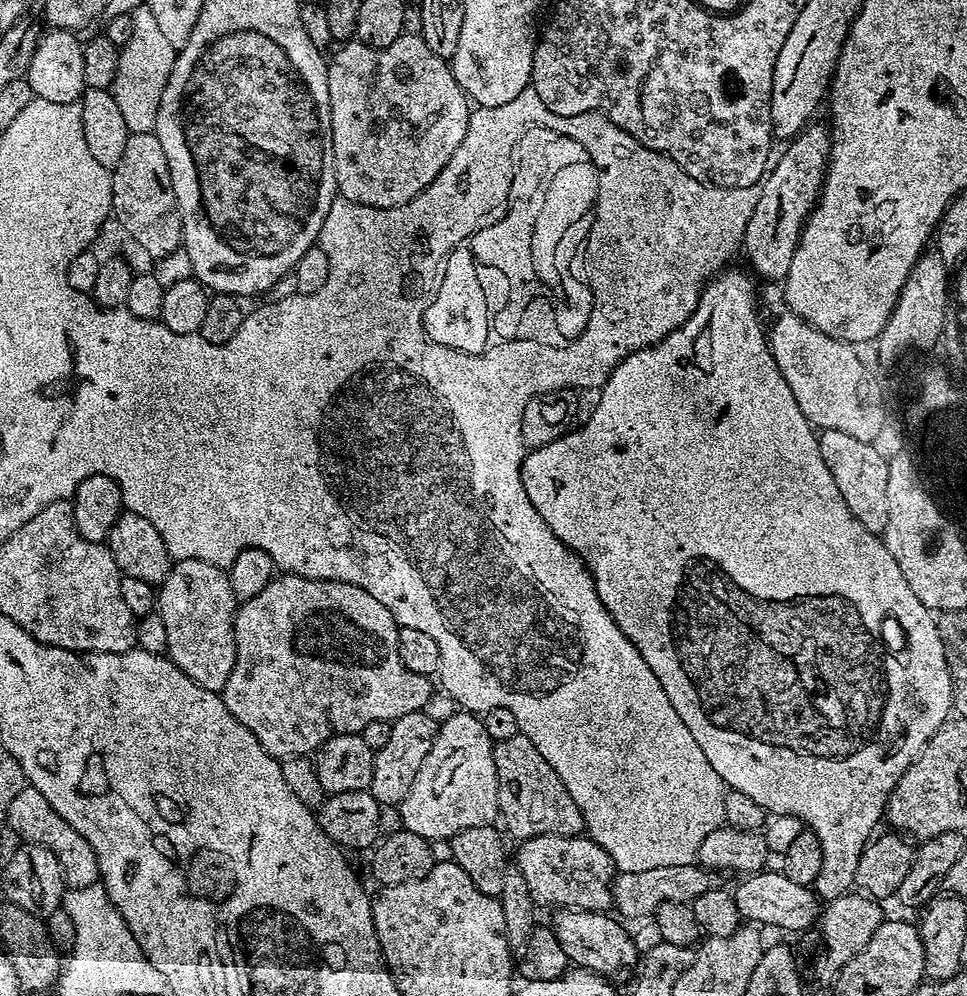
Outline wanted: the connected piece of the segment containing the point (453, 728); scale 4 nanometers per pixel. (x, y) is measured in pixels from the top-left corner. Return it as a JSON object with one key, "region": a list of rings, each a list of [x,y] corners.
{"region":[[[457,710],[439,725],[432,749],[426,754],[412,789],[398,806],[403,831],[418,834],[426,841],[451,841],[462,830],[495,825],[500,815],[498,774],[492,753],[493,741],[481,717]]]}

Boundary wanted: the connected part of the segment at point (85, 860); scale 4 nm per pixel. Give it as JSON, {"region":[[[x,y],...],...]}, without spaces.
{"region":[[[31,786],[18,790],[18,794],[10,798],[6,827],[14,835],[21,836],[19,839],[23,843],[37,844],[60,857],[60,874],[65,889],[85,888],[100,880],[98,860],[94,850],[90,850],[90,842],[86,842],[86,838],[82,838],[82,834],[78,834],[78,830],[74,830],[74,826],[70,826],[70,822],[66,822],[66,818],[62,818],[62,814],[58,814],[54,806],[50,806],[50,802]]]}

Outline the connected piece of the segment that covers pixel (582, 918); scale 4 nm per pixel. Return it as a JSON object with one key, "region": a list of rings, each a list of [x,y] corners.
{"region":[[[560,908],[555,914],[557,916],[550,921],[552,933],[558,938],[562,950],[566,950],[566,958],[575,967],[585,968],[587,972],[597,972],[605,978],[615,977],[615,972],[620,972],[623,968],[635,969],[638,948],[636,952],[636,944],[632,941],[631,934],[623,928],[625,925],[615,915],[607,911],[578,908]]]}

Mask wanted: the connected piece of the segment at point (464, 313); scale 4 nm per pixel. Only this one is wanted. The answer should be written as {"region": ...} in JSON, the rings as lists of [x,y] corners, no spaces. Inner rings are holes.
{"region":[[[460,247],[448,255],[447,268],[442,278],[442,286],[436,296],[424,310],[424,332],[438,346],[453,348],[459,352],[470,354],[470,358],[492,356],[495,352],[510,350],[508,328],[500,328],[500,322],[490,314],[490,308],[484,308],[484,298],[478,288],[476,268],[466,268],[464,251]],[[470,286],[470,290],[468,290]],[[468,292],[468,294],[466,294]]]}

